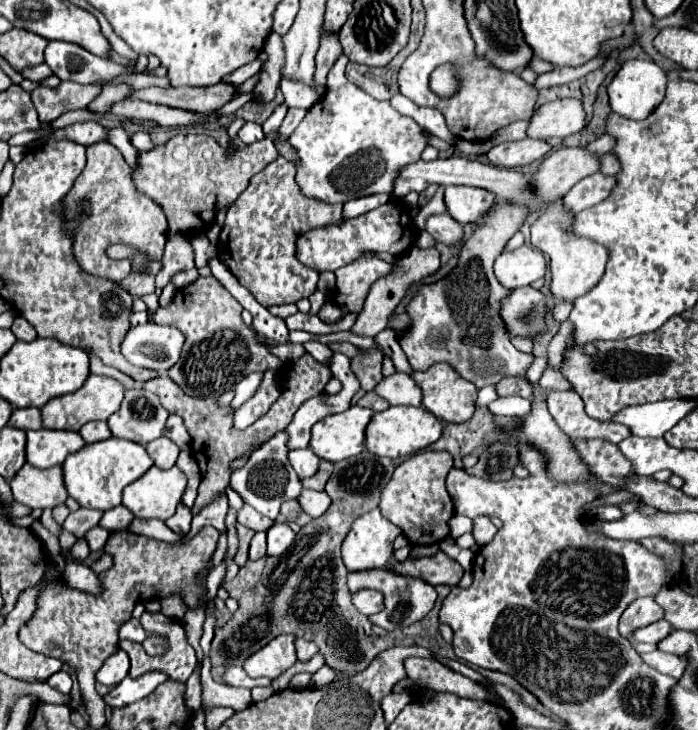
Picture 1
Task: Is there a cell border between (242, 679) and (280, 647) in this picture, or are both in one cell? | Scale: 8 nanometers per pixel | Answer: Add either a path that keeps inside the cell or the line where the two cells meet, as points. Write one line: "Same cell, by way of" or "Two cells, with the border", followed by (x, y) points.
Two cells, with the border (243, 667), (246, 670), (246, 673), (248, 673), (248, 675), (251, 675), (253, 678), (267, 677), (271, 680)

